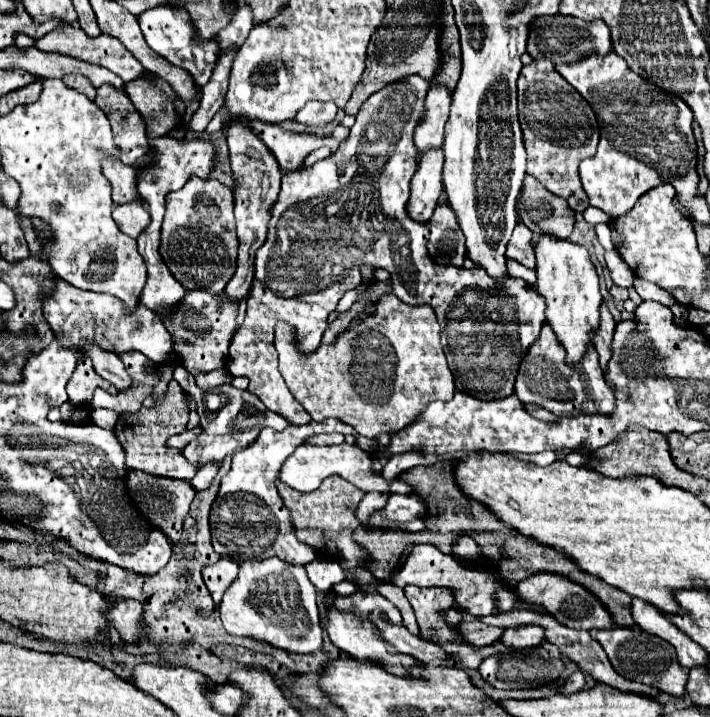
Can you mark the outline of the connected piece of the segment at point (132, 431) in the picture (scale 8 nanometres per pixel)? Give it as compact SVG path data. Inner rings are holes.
M175 379L169 383L169 391L167 391L167 395L163 397L161 403L155 403L149 409L141 407L137 413L131 413L131 415L121 415L117 425L115 425L115 435L125 449L127 467L129 469L139 469L139 471L155 475L155 477L171 477L171 479L191 481L197 471L183 459L179 449L169 449L165 445L167 437L185 431L187 419L189 419L187 395Z

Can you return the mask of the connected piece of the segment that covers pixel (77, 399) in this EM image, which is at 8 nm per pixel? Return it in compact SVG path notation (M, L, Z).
M77 363L75 373L73 373L73 377L69 379L69 383L67 383L69 403L73 403L73 405L75 405L75 403L77 403L77 405L91 403L91 399L93 399L93 391L95 391L97 387L109 391L111 395L117 395L117 393L119 393L109 381L105 381L99 373L95 373L93 365Z

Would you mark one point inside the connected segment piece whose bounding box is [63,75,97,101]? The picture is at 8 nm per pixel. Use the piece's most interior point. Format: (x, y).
(78, 82)

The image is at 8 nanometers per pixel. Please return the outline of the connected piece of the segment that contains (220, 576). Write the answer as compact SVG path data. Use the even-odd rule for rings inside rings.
M219 559L213 565L203 567L203 581L215 603L221 603L223 591L231 585L231 579L237 575L237 563L229 559Z

